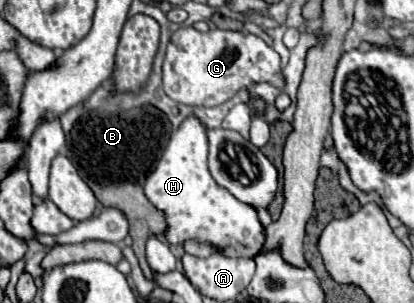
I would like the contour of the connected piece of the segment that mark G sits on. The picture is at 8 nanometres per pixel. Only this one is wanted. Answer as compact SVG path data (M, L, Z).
M193 26L179 28L177 32L173 32L163 62L163 88L171 100L189 106L219 106L227 102L231 96L235 96L239 90L251 88L253 84L259 82L269 82L279 90L283 90L285 86L279 54L257 34L239 32L239 30L221 30L221 28L211 28L209 32L201 34Z

